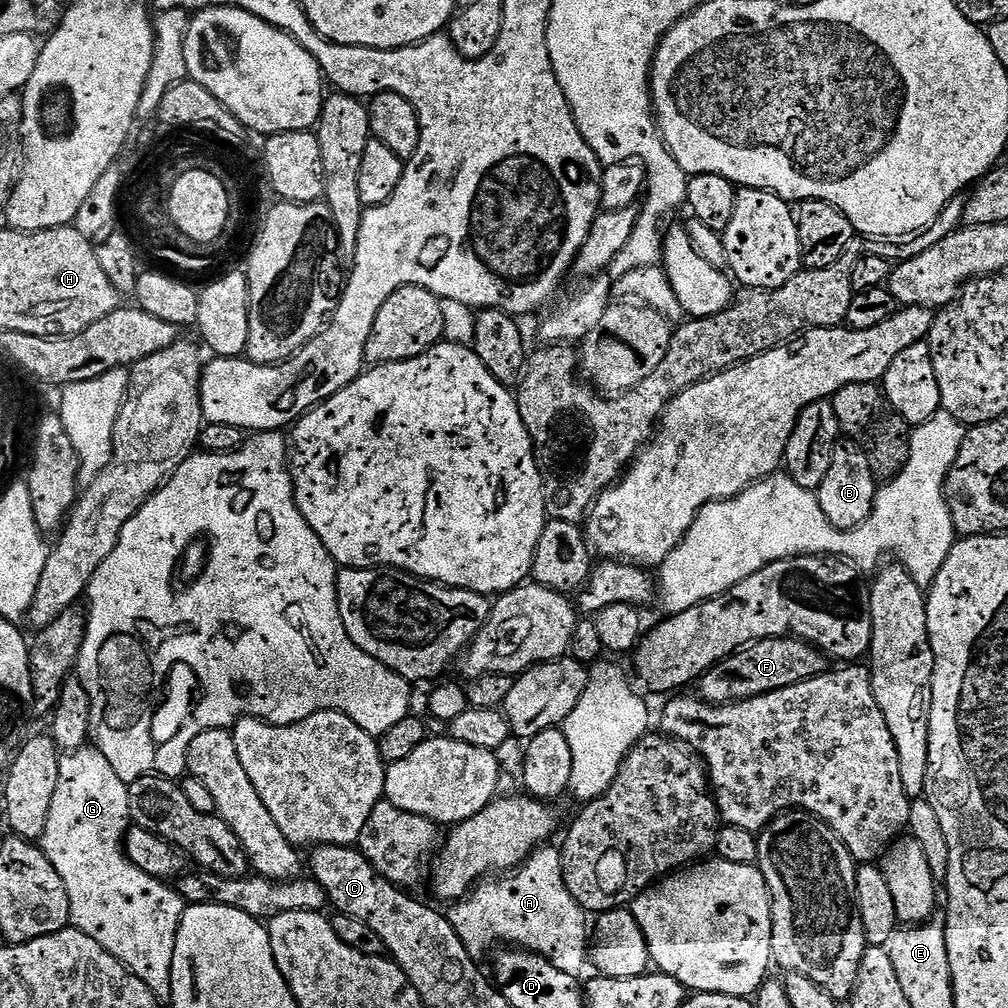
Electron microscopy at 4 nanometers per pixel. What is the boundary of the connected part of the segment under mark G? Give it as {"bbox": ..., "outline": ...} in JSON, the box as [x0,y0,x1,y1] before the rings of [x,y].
{"bbox":[38,746,186,1002],"outline":[[[85,746],[71,754],[61,755],[54,802],[50,802],[46,828],[38,843],[44,849],[46,858],[50,858],[50,866],[54,866],[62,882],[66,882],[66,894],[70,894],[71,927],[82,930],[82,934],[90,934],[90,938],[94,938],[102,950],[114,954],[122,966],[142,978],[142,982],[150,986],[161,1002],[168,1002],[172,999],[176,935],[186,905],[175,887],[138,870],[138,866],[130,862],[124,852],[124,835],[128,833],[129,827],[128,784],[118,778],[118,774],[114,774],[114,766],[106,762],[106,754],[102,754],[95,746]]]}

